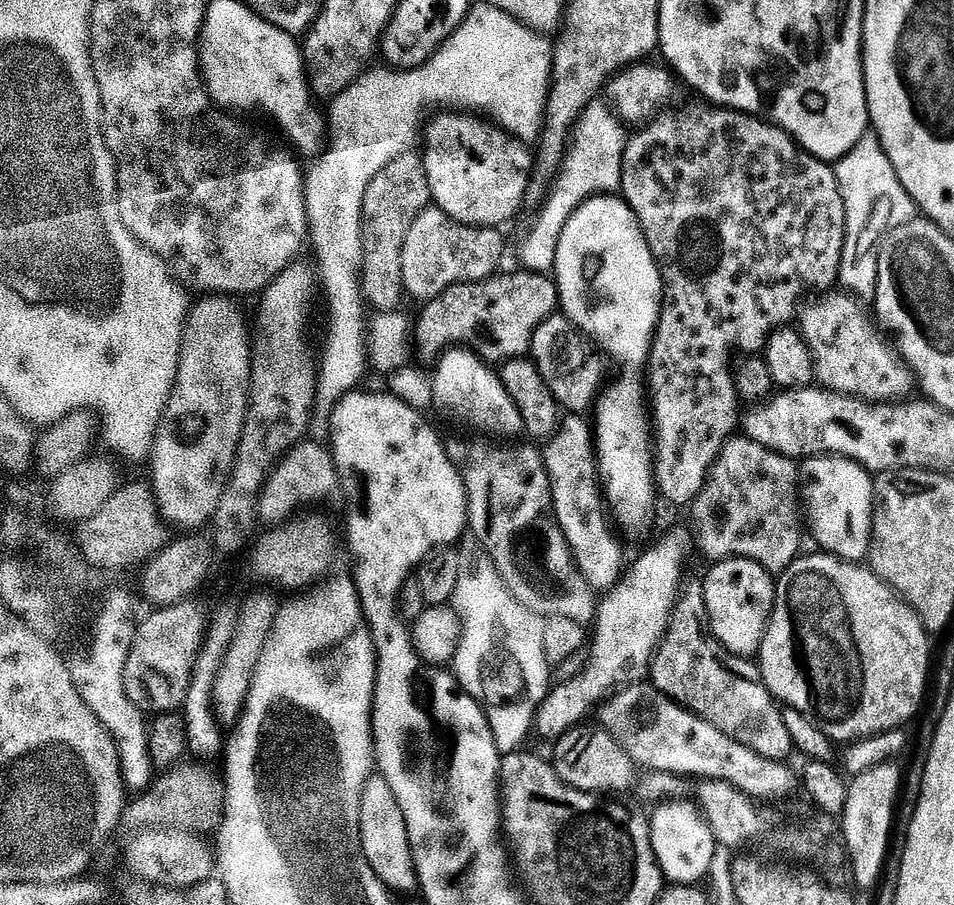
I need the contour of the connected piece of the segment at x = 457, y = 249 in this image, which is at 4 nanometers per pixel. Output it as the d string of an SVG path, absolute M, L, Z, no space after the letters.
M429 206L412 220L402 246L402 282L409 297L427 302L456 284L487 280L497 271L500 235L494 228L472 228L451 220L441 208Z

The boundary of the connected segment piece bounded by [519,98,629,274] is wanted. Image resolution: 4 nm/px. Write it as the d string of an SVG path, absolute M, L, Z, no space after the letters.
M597 98L586 106L574 127L570 130L568 150L560 163L560 171L552 181L542 203L535 209L536 217L520 244L519 267L526 272L548 274L556 265L558 238L562 226L570 220L570 214L595 196L611 196L620 192L622 158L628 145L626 125L603 99Z

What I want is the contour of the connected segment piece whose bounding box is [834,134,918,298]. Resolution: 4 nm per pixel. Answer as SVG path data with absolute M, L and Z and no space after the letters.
M866 134L834 164L838 190L844 203L844 245L840 250L838 284L857 298L871 297L876 287L876 253L887 232L917 219L916 203L898 182L890 160L874 134Z

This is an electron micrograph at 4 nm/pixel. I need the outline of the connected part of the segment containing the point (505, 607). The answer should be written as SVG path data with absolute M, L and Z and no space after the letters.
M476 546L460 552L458 586L454 586L450 607L460 619L460 645L454 661L454 675L460 687L484 709L492 737L496 739L496 749L502 754L515 752L523 745L520 743L527 738L528 732L530 736L536 710L550 691L550 666L542 650L541 617L518 603L496 571L496 565Z

